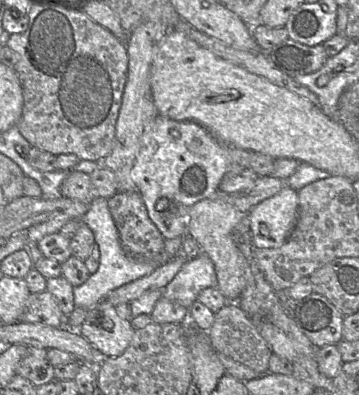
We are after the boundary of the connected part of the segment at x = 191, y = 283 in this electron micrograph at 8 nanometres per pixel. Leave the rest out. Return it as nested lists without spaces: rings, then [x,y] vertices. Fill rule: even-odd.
[[[205,253],[188,259],[163,289],[163,296],[189,309],[205,288],[218,285],[213,262]]]

